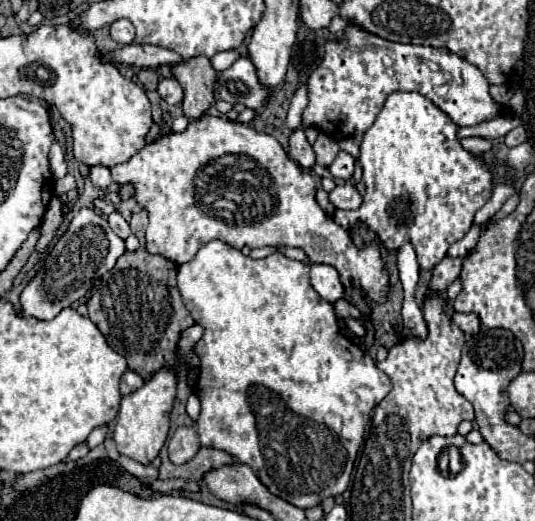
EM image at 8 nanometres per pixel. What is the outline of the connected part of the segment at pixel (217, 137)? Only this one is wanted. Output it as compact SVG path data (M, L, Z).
M203 114L201 118L191 120L183 132L169 132L147 144L129 162L111 168L111 174L113 182L117 184L133 184L137 206L147 210L147 250L151 254L159 254L175 264L185 264L193 260L197 250L211 240L221 240L237 250L241 250L243 246L291 246L305 250L311 262L335 266L345 286L357 284L373 300L385 300L387 274L375 242L365 248L357 248L349 232L327 218L327 214L315 200L317 184L313 174L299 168L285 154L281 144L269 134L259 134L251 126L225 120L221 116Z

